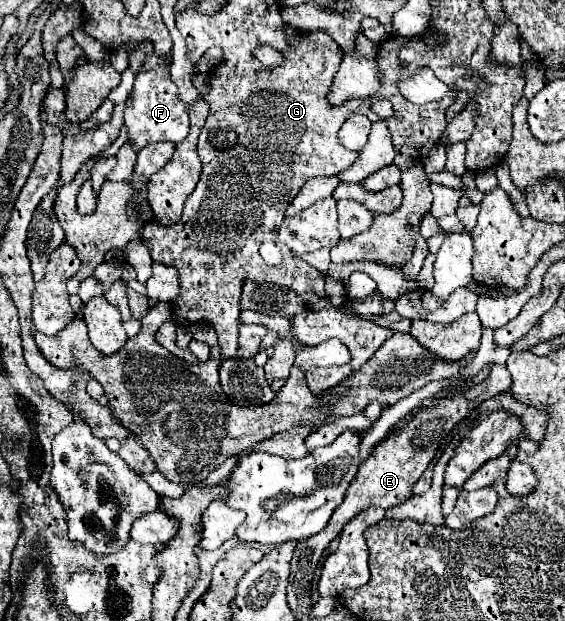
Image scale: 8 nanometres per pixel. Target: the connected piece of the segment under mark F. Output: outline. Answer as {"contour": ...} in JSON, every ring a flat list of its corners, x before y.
{"contour":[[160,60,156,68,142,71,133,83,131,94,132,99,126,102,124,120,128,129,128,142,134,146,136,152,156,142,178,144,188,136,188,130,190,130,188,108,180,100,176,84,170,80,168,60]]}

